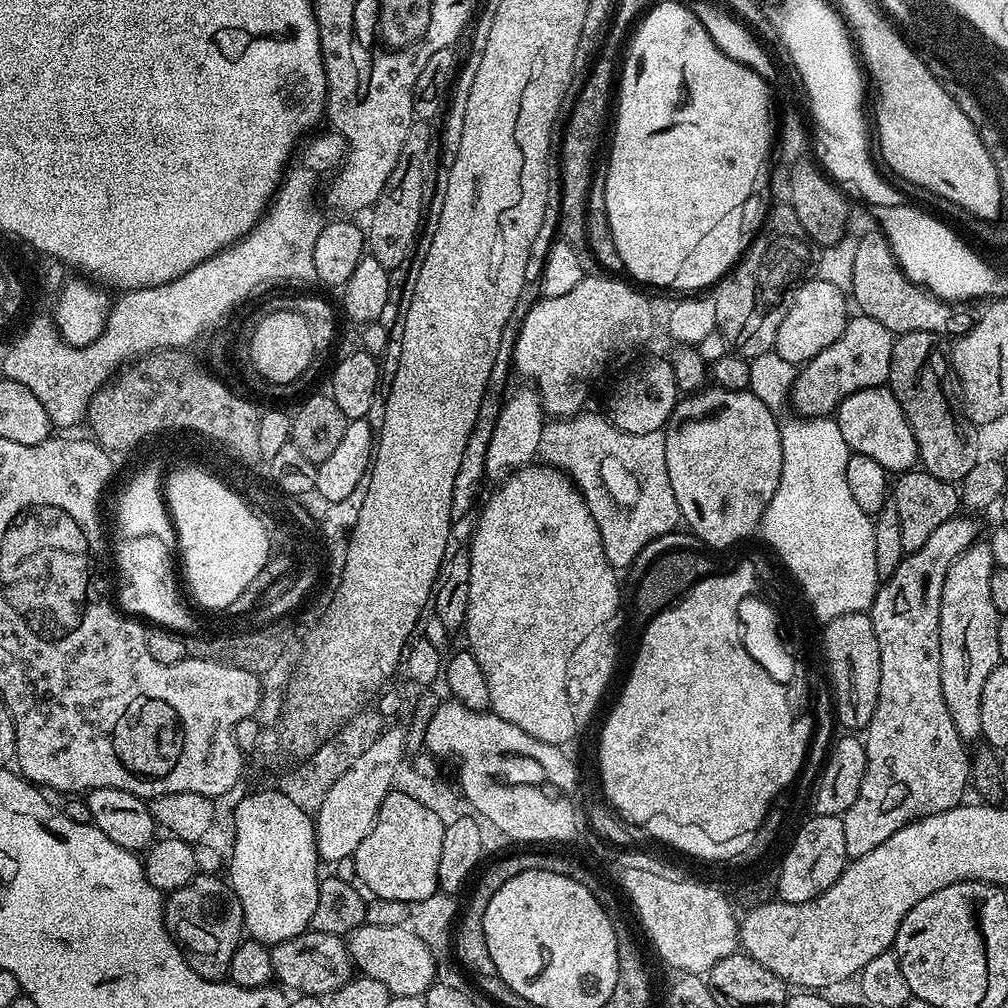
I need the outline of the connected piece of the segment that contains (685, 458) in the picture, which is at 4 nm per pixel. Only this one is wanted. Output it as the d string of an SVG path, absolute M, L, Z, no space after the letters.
M708 386L685 395L676 405L675 413L667 420L666 469L670 487L680 511L680 519L704 544L712 548L728 548L744 540L760 527L770 498L778 490L782 478L782 442L777 413L750 390Z

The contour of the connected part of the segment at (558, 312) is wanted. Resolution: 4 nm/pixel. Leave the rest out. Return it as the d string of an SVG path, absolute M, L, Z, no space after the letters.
M612 274L585 275L574 290L537 299L526 314L516 335L514 368L534 385L549 417L577 415L587 405L584 403L588 400L588 391L603 374L604 367L615 356L651 338L656 324L651 302L639 292L639 287L620 279L624 278Z

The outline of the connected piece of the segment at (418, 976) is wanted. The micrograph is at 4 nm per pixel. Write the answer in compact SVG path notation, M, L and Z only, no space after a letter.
M363 923L350 933L346 943L355 971L382 982L392 996L423 996L437 979L437 957L411 927Z

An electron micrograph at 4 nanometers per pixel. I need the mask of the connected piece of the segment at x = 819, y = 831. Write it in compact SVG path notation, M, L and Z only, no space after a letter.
M813 815L811 819L795 829L790 840L792 845L780 864L780 881L777 879L774 884L779 899L791 904L810 902L818 898L818 894L830 890L850 863L846 854L846 834L842 834L843 819L818 815Z

